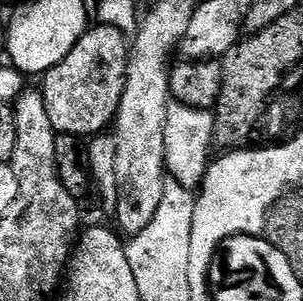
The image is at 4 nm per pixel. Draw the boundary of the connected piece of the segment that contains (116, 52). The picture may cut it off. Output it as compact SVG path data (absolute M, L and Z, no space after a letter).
M94 24L70 53L42 76L44 108L53 130L62 135L95 137L116 120L123 89L126 87L126 61L129 43L121 30Z

